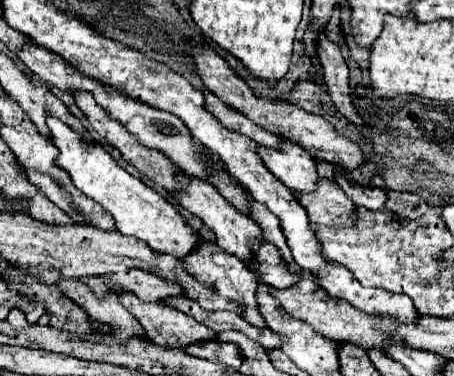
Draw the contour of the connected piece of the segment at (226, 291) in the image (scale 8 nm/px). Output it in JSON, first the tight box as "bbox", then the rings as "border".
{"bbox":[180,240,266,328],"border":[[[212,240],[204,242],[204,246],[196,250],[196,254],[188,254],[188,258],[180,258],[180,262],[184,262],[184,266],[188,266],[188,270],[192,270],[192,274],[196,274],[200,282],[204,282],[204,286],[216,286],[220,296],[240,302],[240,310],[244,310],[242,318],[246,322],[258,328],[266,328],[264,316],[256,306],[256,276],[248,270],[248,266],[244,266],[244,262],[240,262],[238,258],[232,258],[232,254],[228,254],[226,250],[220,250]]]}

